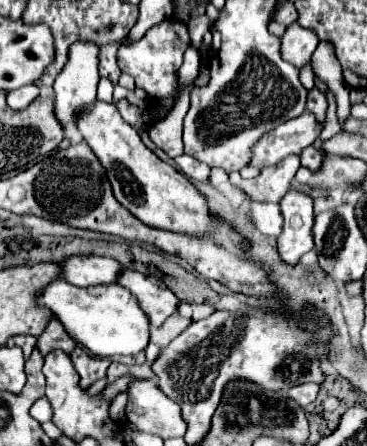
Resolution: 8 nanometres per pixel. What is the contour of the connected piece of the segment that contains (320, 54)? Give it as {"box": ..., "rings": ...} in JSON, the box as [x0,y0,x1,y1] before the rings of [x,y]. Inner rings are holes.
{"box":[312,41,350,123],"rings":[[[320,41],[314,55],[312,55],[312,67],[314,73],[328,83],[328,87],[334,91],[338,101],[338,119],[344,123],[350,115],[350,101],[348,101],[348,85],[342,77],[342,67],[336,57],[334,45],[330,41]]]}

